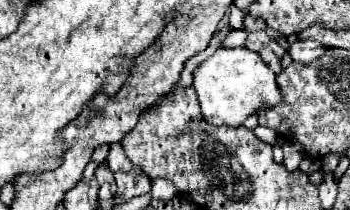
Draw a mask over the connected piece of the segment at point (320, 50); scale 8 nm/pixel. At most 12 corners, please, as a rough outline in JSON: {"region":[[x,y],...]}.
{"region":[[296,40],[290,46],[292,62],[310,64],[324,54],[314,40]]}

